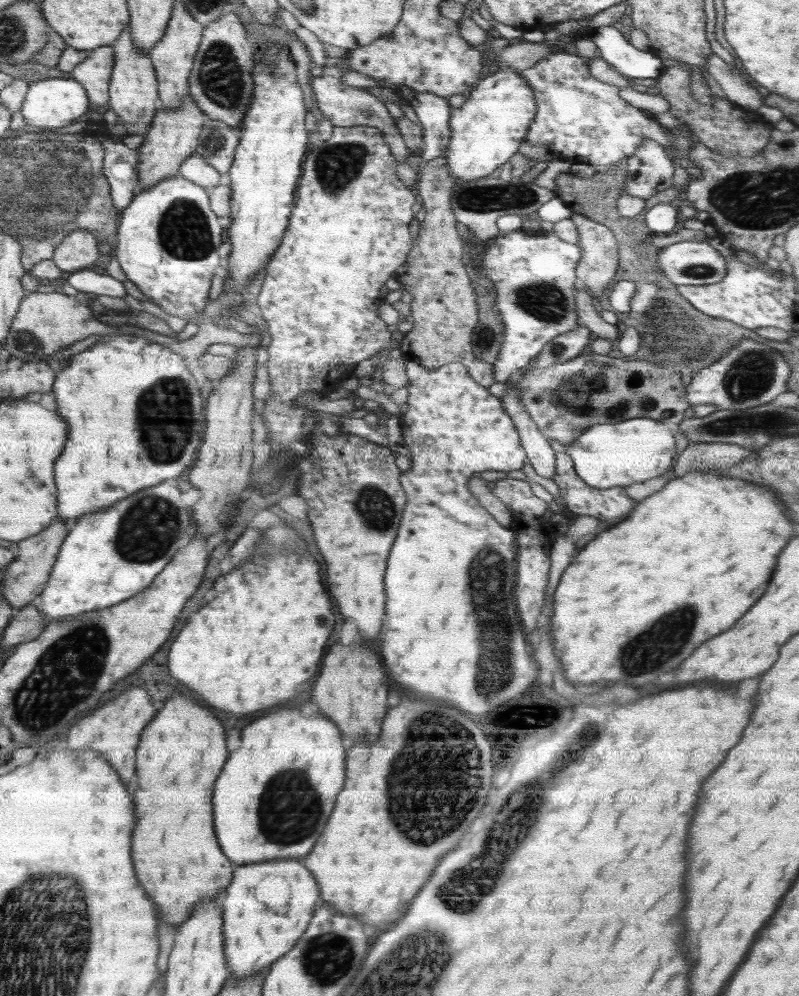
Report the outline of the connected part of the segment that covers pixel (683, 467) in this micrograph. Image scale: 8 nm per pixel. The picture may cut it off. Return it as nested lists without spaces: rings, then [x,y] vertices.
[[[690,441],[682,453],[675,457],[671,466],[672,476],[682,478],[690,472],[730,468],[746,458],[756,458],[756,452],[738,444]]]

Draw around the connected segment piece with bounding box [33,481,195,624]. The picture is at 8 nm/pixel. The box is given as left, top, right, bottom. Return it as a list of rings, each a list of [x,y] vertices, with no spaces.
[[[161,481],[156,486],[140,490],[140,494],[132,494],[112,504],[102,512],[78,517],[69,528],[59,558],[52,568],[51,576],[48,577],[48,584],[33,602],[42,612],[44,622],[47,624],[58,622],[62,618],[76,616],[76,614],[119,605],[127,598],[142,593],[162,572],[176,552],[182,550],[195,536],[191,510],[182,500],[181,494],[178,486]]]

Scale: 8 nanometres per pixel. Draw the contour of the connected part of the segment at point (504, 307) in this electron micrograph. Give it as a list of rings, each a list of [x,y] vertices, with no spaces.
[[[520,230],[509,234],[495,234],[487,237],[486,256],[483,260],[484,273],[494,281],[496,289],[495,306],[503,319],[505,327],[500,352],[493,364],[493,373],[497,382],[504,383],[508,378],[524,370],[540,354],[544,345],[560,334],[575,330],[579,324],[576,314],[576,266],[580,261],[582,250],[577,244],[566,242],[554,232],[529,235]]]

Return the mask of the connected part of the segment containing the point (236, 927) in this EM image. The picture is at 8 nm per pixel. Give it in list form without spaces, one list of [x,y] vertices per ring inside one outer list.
[[[300,858],[235,866],[231,883],[219,898],[229,978],[266,975],[270,966],[290,952],[304,934],[314,914],[314,906],[317,908],[321,902],[318,898],[318,882]]]

